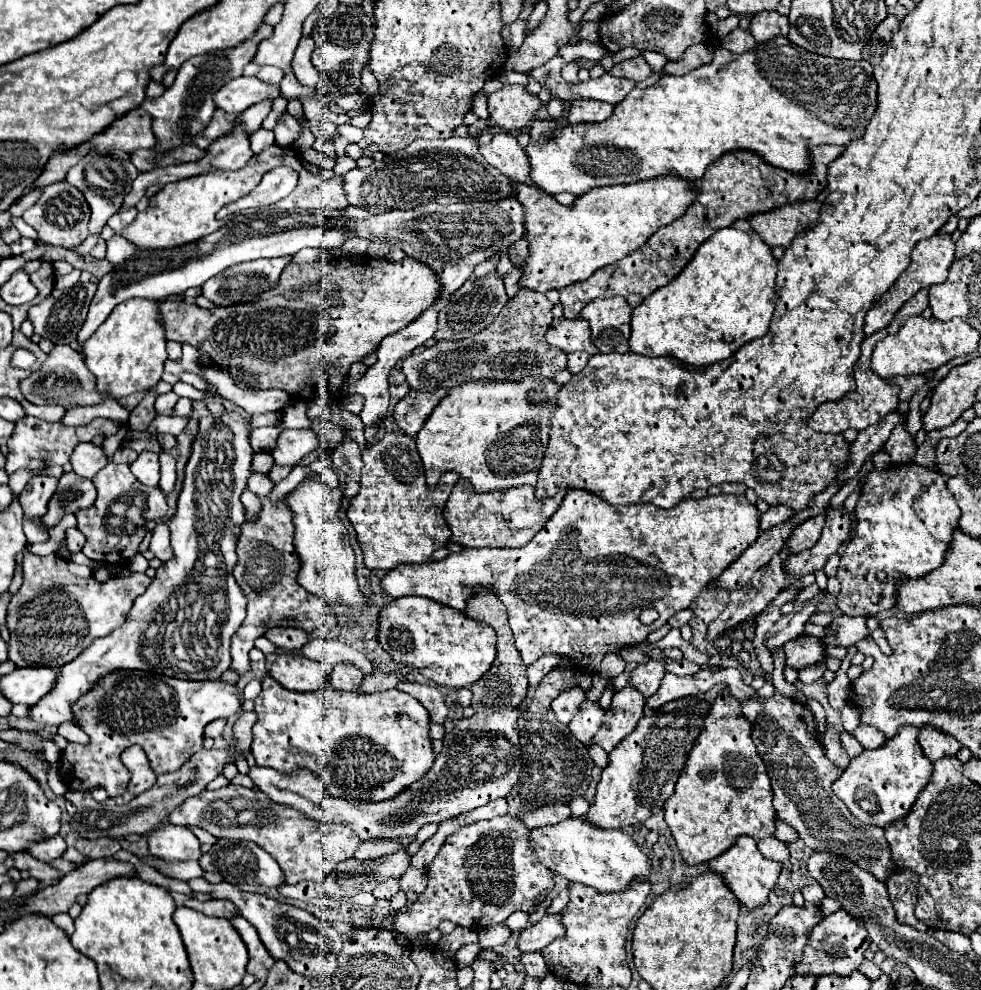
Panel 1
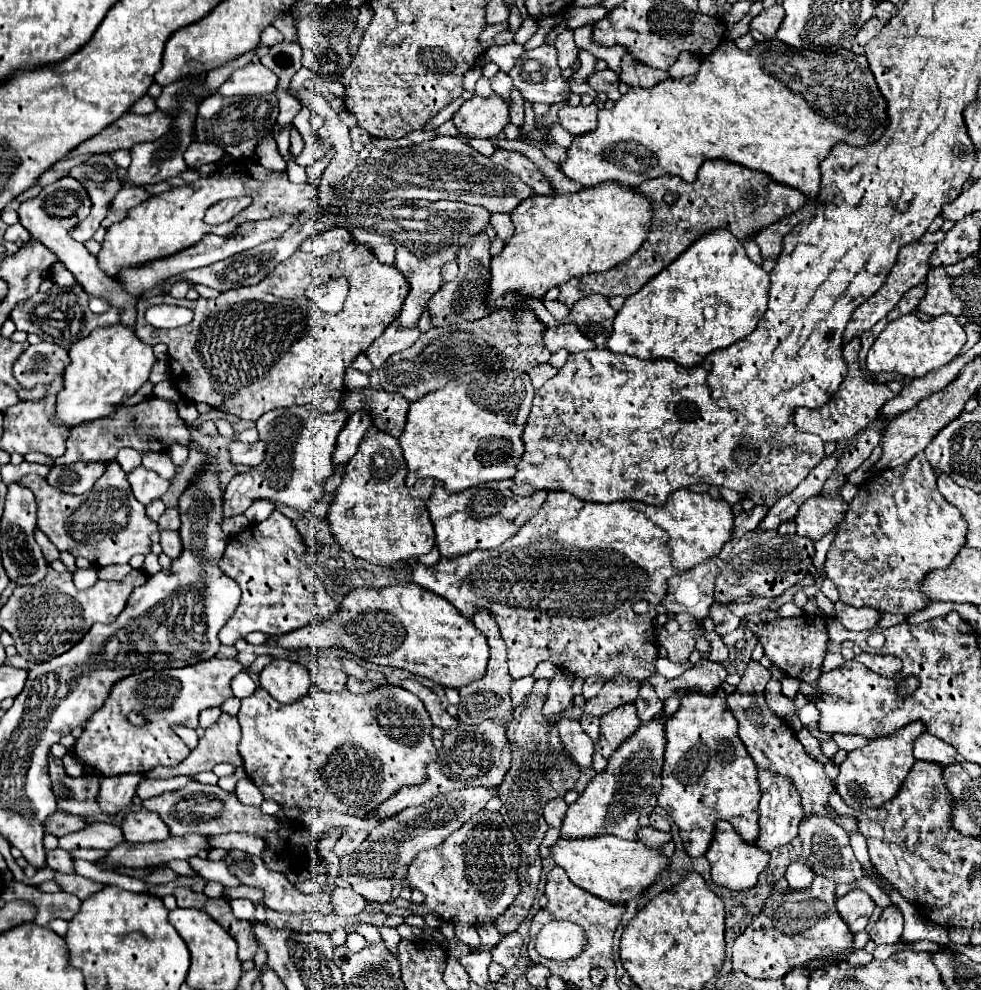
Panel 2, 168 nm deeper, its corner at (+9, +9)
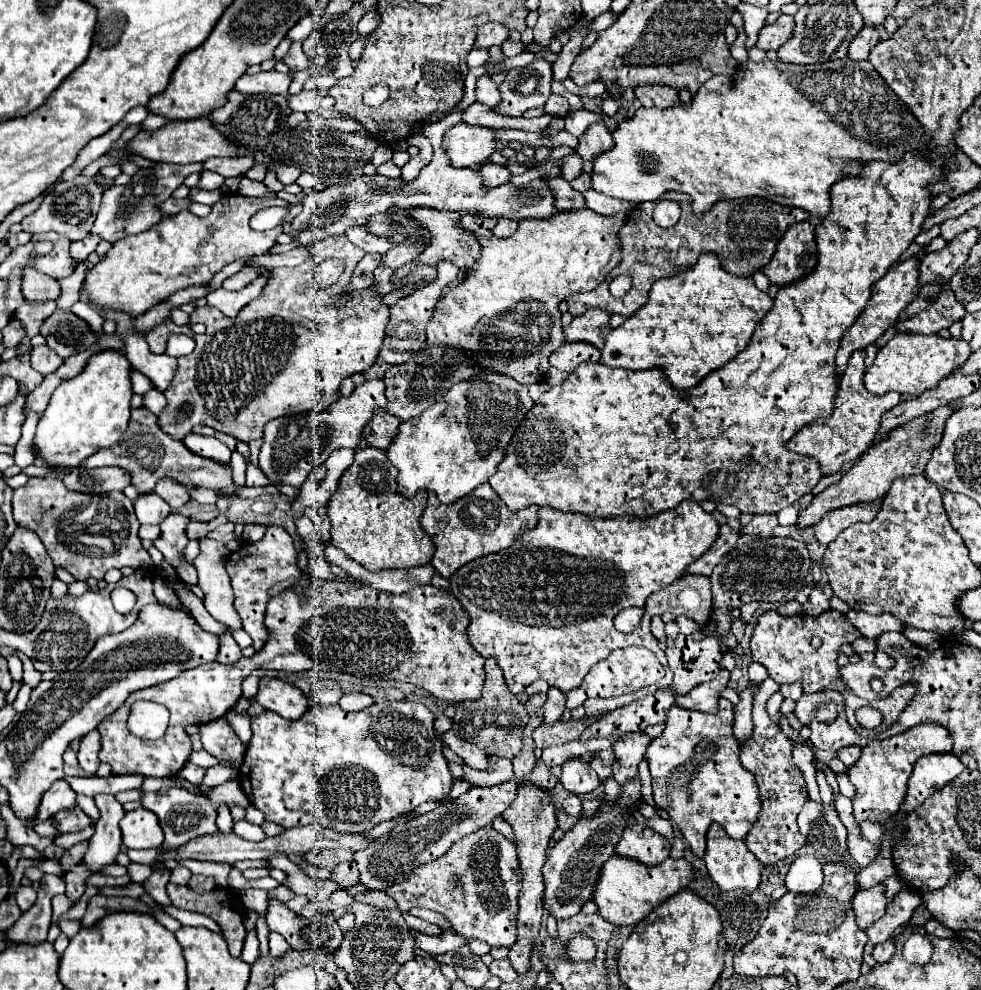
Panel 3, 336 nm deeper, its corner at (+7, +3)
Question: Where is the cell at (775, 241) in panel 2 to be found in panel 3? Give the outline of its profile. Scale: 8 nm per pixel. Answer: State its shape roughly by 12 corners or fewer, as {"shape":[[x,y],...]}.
{"shape":[[813,221],[795,223],[763,267],[771,283],[797,281],[817,263]]}

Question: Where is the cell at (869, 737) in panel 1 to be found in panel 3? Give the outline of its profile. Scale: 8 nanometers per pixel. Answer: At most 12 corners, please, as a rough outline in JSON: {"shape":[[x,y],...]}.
{"shape":[[859,745],[839,749],[839,757],[847,767],[857,763]]}

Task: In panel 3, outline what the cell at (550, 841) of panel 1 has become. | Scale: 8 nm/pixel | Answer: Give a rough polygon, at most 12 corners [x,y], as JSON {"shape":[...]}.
{"shape":[[611,855],[593,903],[613,925],[635,925],[685,889],[685,859],[645,865]]}

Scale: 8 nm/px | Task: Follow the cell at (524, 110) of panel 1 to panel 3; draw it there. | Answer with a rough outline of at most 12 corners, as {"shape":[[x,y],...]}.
{"shape":[[457,123],[443,149],[475,167],[497,149],[493,127]]}

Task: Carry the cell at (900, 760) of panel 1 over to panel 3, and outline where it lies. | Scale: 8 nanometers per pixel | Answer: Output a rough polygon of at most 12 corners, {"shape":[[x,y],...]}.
{"shape":[[941,725],[863,747],[849,767],[853,815],[887,821],[919,757],[951,753]]}

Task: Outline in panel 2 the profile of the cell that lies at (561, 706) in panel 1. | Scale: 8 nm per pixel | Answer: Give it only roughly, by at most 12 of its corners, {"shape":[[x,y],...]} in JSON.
{"shape":[[559,669],[549,685],[543,715],[573,705],[573,675]]}

